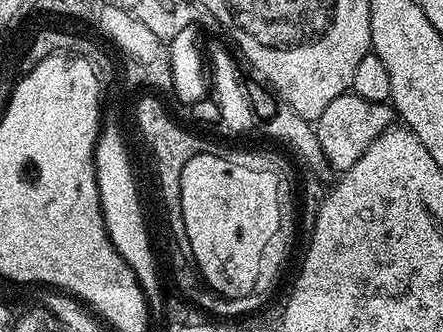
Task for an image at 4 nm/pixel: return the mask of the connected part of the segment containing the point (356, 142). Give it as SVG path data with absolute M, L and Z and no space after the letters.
M348 93L331 102L325 113L321 113L321 117L314 120L313 126L328 164L332 168L335 166L336 172L342 173L357 165L357 161L373 145L373 141L377 141L386 131L392 130L391 122L396 122L396 119L390 102L365 101L365 97Z

